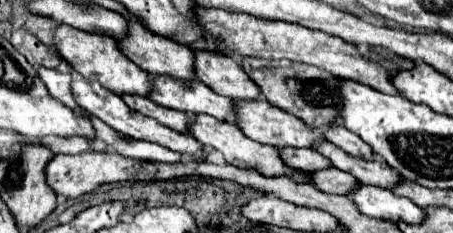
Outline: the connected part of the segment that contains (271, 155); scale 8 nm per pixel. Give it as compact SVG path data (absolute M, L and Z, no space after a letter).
M196 115L190 125L188 125L188 133L198 139L202 145L212 145L216 151L220 151L226 159L226 163L230 165L236 165L236 167L242 167L242 169L256 169L258 173L264 173L266 177L274 177L274 175L302 175L308 179L306 173L300 173L300 171L290 171L278 157L278 151L272 147L272 145L262 145L258 141L250 141L234 123L228 123L228 121L220 121L220 119L214 119L210 115Z

